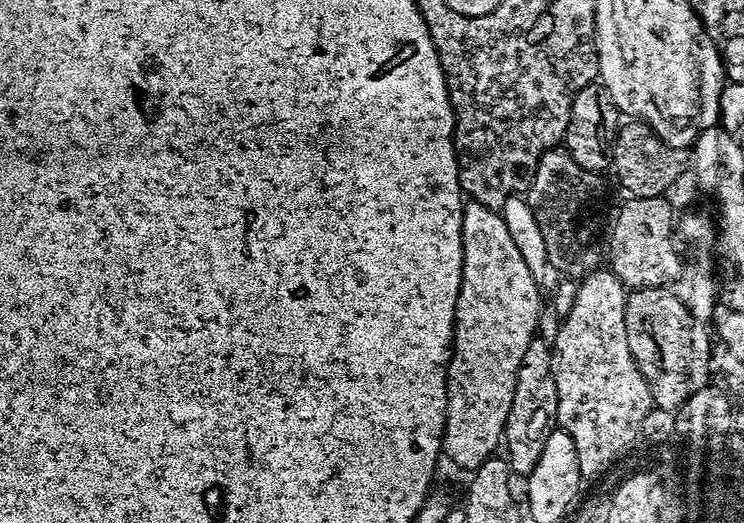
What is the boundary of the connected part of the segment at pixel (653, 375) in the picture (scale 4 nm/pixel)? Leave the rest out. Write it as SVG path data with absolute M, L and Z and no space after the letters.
M665 286L663 288L634 288L631 289L631 291L628 292L628 301L626 302L626 342L630 342L630 354L634 354L634 362L636 363L636 369L642 374L642 378L646 378L646 386L650 386L650 394L652 395L652 402L655 407L661 408L662 410L670 410L671 412L675 412L676 409L680 408L682 406L682 402L686 402L686 398L690 398L690 394L694 394L699 390L699 388L705 387L709 383L708 380L708 367L713 367L714 364L714 352L712 356L712 342L714 344L713 337L710 335L708 337L708 332L706 329L705 321L699 320L698 318L694 318L694 314L690 314L690 310L687 306L685 306L684 303L680 300L680 297L676 295L675 291L671 287Z

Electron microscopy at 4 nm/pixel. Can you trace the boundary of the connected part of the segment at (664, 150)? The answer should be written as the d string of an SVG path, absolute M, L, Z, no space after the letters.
M633 119L621 123L616 129L616 138L612 142L611 171L616 171L616 180L628 191L629 197L641 196L654 198L665 195L675 185L682 171L682 160L679 160L677 149L669 146L643 120Z

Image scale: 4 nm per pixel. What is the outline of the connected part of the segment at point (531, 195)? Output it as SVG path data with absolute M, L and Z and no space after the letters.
M564 146L551 148L540 155L540 161L534 170L534 178L526 191L526 199L534 214L534 222L538 222L538 230L542 230L542 239L546 242L549 269L553 273L561 272L558 273L561 277L583 278L588 273L597 271L599 264L596 263L602 260L601 253L599 256L595 246L592 245L591 234L583 228L583 224L584 211L587 210L591 200L599 198L600 191L604 188L604 178L599 172L591 172L578 166L578 162L574 162L574 158L570 158L570 154Z

